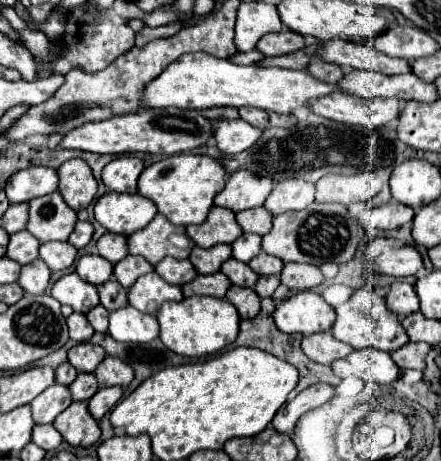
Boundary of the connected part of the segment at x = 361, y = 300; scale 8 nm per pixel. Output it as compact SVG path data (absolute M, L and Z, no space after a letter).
M365 283L363 287L355 289L349 301L335 307L335 313L337 321L333 323L331 333L335 339L349 343L353 349L379 349L391 353L409 341L399 317L387 309L385 299L375 293L371 283Z

